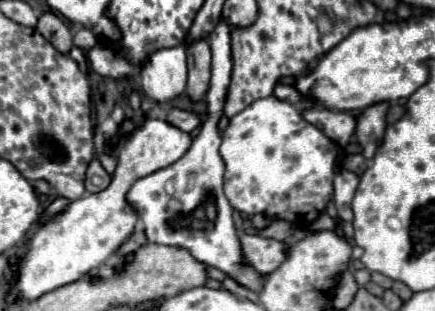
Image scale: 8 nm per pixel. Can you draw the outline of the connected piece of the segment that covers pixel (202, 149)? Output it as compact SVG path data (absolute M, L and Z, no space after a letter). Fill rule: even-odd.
M219 21L215 31L209 35L213 63L211 63L211 87L205 97L207 119L203 123L201 133L193 139L191 149L179 161L139 179L129 191L129 201L137 209L141 221L145 223L145 235L151 243L185 247L191 251L191 255L197 261L221 269L239 285L259 293L263 289L265 275L255 275L251 267L243 267L243 251L241 251L241 243L239 243L237 229L233 223L233 207L223 193L225 167L219 155L221 135L217 129L217 121L223 115L223 103L225 103L227 87L231 81L229 33L231 33L231 27L225 21Z

